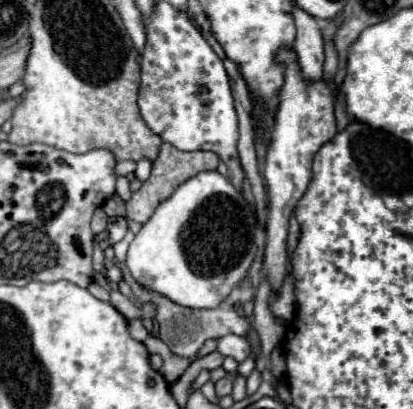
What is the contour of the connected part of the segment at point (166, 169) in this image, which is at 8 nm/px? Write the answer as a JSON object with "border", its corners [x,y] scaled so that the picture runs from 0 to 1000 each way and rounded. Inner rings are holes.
{"border":[[[392,350],[383,384],[368,394],[368,423],[363,433],[344,447],[344,457],[320,472],[315,491],[305,491],[305,535],[329,540],[329,545],[354,545],[368,526],[368,516],[378,511],[378,501],[387,491],[397,491],[402,482],[412,482],[412,472],[446,447],[455,433],[484,423],[484,418],[508,418],[528,408],[528,379],[513,369],[436,369],[426,359],[416,359],[412,350]]]}

